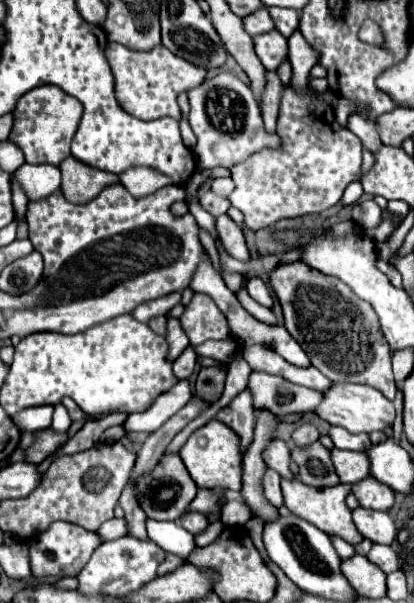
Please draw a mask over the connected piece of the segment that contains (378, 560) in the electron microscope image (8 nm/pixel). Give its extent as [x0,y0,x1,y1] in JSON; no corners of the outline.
[366,545,398,573]

